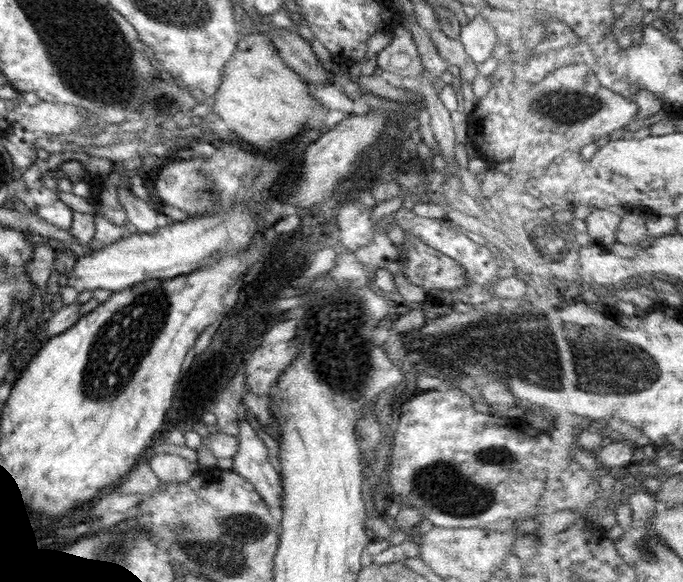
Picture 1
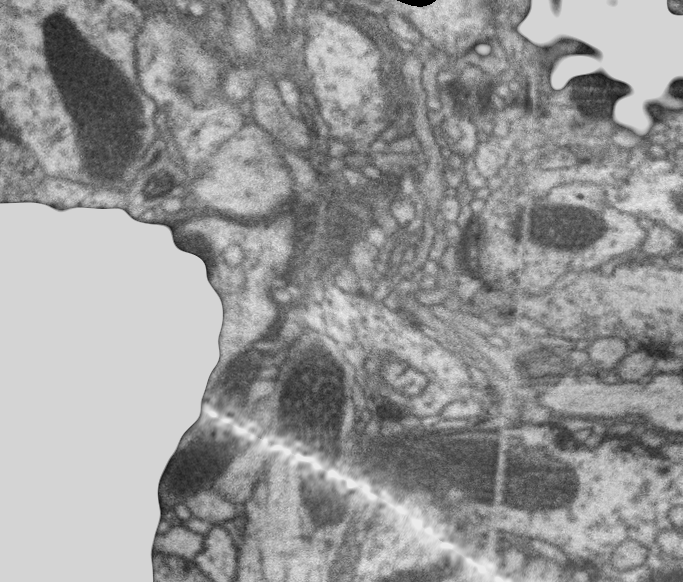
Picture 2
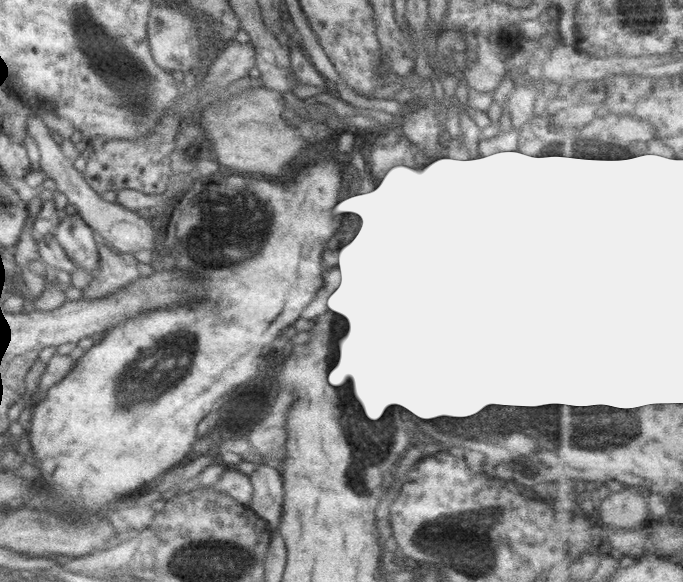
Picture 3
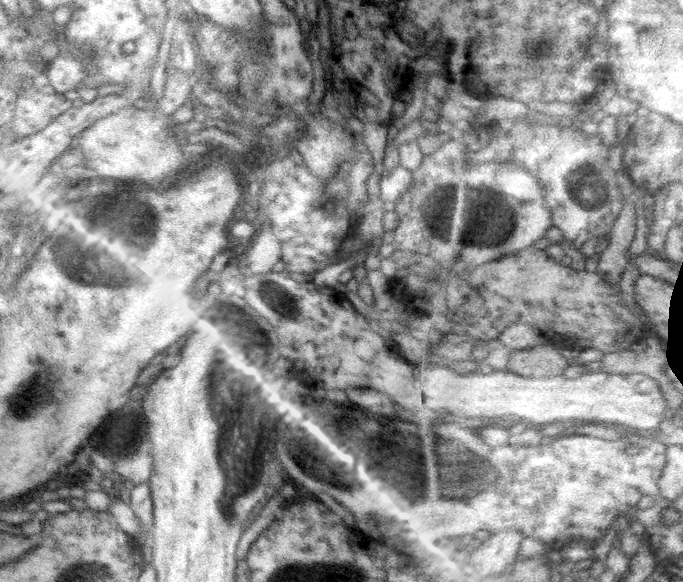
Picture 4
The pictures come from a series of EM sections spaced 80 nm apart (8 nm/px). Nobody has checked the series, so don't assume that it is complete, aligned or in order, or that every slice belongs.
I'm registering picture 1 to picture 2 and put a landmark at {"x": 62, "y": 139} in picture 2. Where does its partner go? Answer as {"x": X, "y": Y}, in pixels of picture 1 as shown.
{"x": 42, "y": 62}

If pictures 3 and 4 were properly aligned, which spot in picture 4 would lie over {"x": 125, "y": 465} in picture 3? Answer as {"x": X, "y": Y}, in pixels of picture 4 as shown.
{"x": 7, "y": 482}

